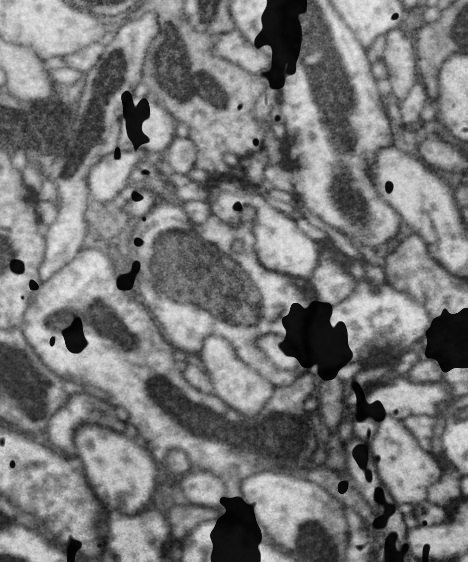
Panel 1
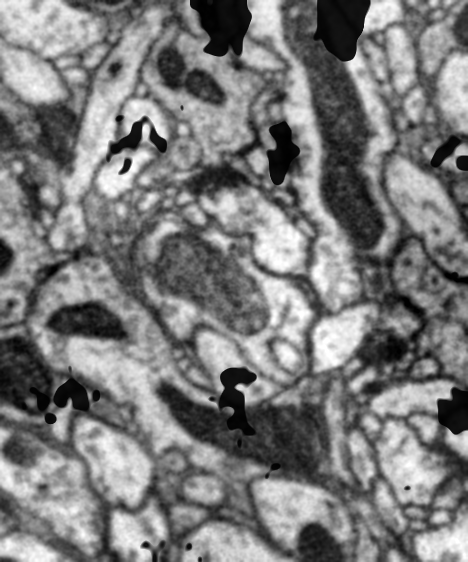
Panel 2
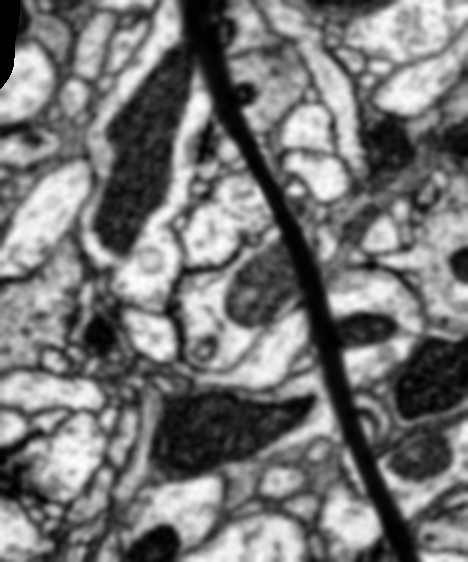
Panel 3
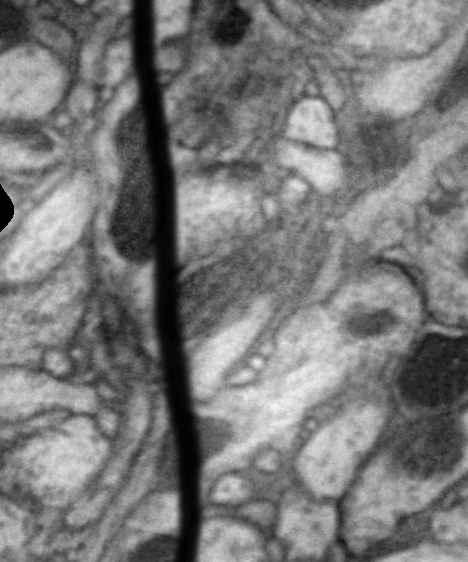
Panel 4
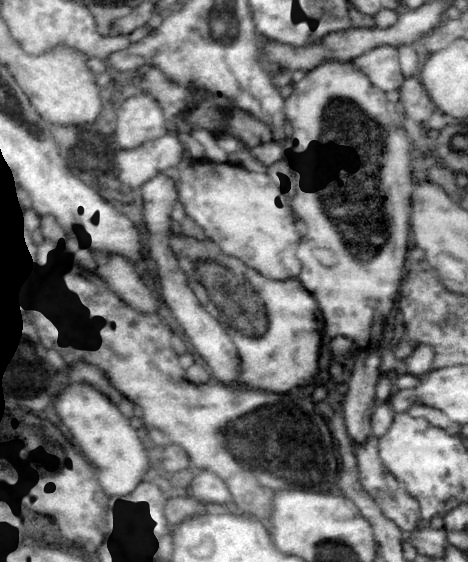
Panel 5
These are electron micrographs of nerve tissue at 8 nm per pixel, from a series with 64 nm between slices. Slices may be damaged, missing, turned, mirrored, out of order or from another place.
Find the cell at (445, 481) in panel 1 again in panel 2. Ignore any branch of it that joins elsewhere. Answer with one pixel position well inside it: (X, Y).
(449, 498)

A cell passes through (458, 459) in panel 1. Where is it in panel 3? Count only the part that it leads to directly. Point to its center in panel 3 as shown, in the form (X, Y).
(10, 428)

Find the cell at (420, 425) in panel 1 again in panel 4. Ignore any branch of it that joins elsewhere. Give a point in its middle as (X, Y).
(43, 420)

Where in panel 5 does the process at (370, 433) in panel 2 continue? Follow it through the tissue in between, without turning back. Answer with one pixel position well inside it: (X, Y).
(383, 417)

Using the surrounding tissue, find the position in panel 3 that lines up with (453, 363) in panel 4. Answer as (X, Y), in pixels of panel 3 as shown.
(454, 367)

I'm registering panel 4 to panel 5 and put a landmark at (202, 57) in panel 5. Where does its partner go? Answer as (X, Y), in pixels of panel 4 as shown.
(246, 58)

